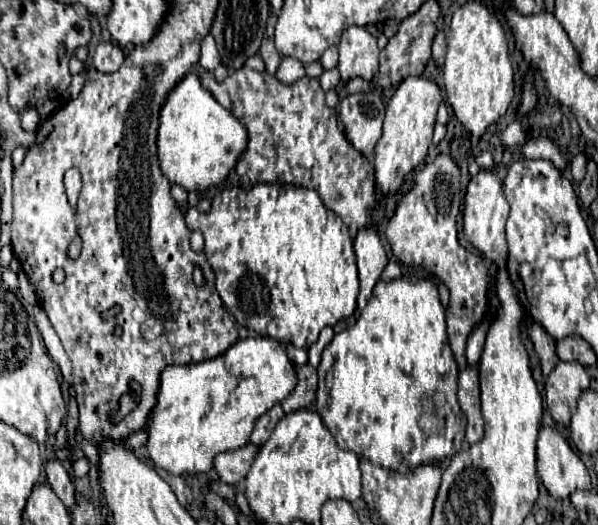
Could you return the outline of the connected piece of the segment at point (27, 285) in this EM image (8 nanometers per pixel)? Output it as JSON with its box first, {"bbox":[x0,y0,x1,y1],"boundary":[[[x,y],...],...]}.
{"bbox":[19,272,37,304],"boundary":[[[19,272],[19,294],[21,294],[21,298],[23,298],[25,302],[37,304],[35,290],[33,290],[33,286],[31,286],[31,282],[29,282],[29,278],[27,278],[25,272]]]}

